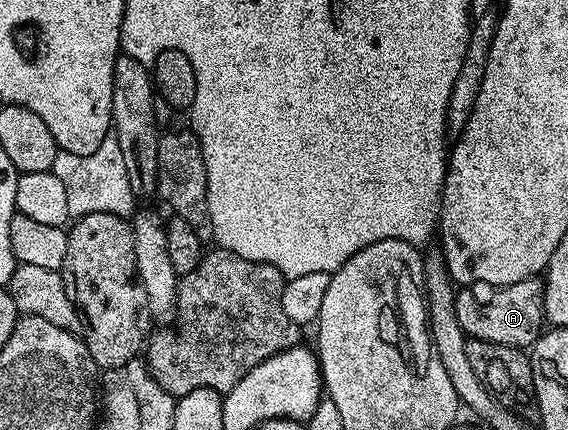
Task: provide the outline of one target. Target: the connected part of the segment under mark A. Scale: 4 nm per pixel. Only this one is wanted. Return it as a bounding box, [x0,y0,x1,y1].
[456,278,544,348]

